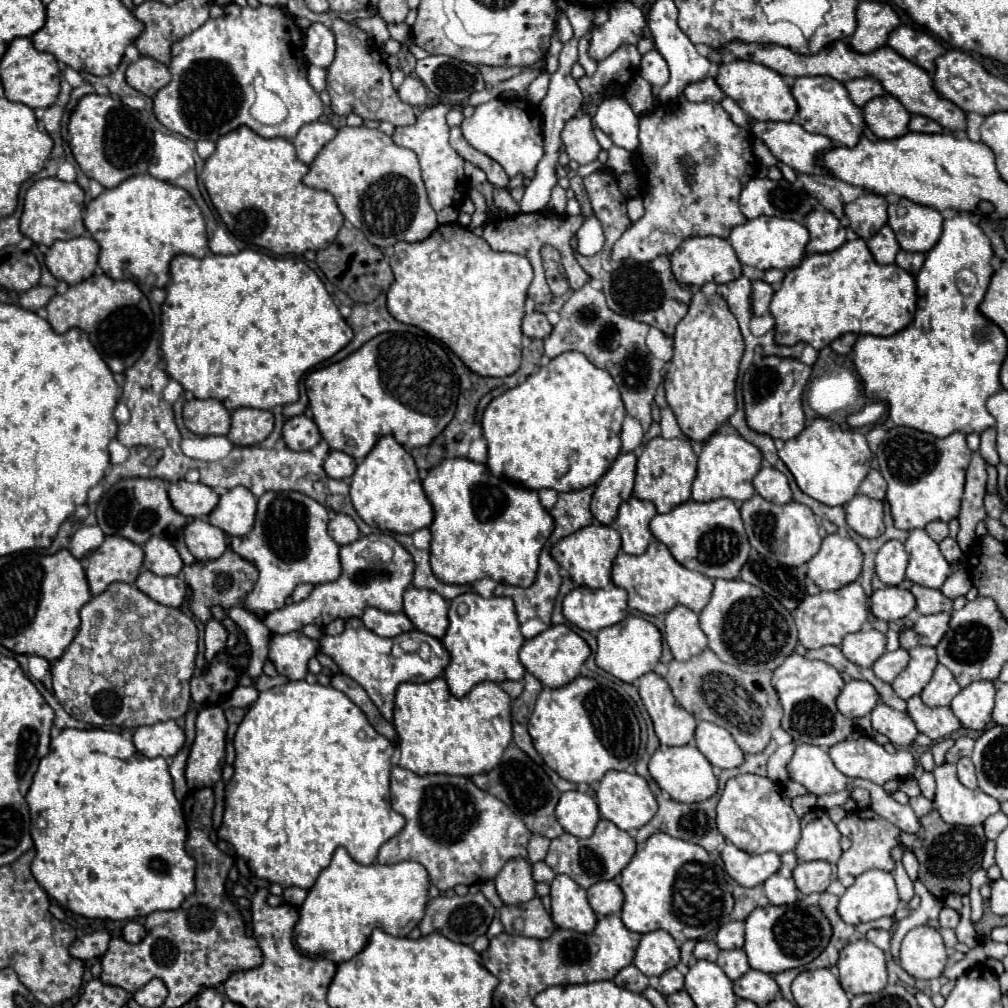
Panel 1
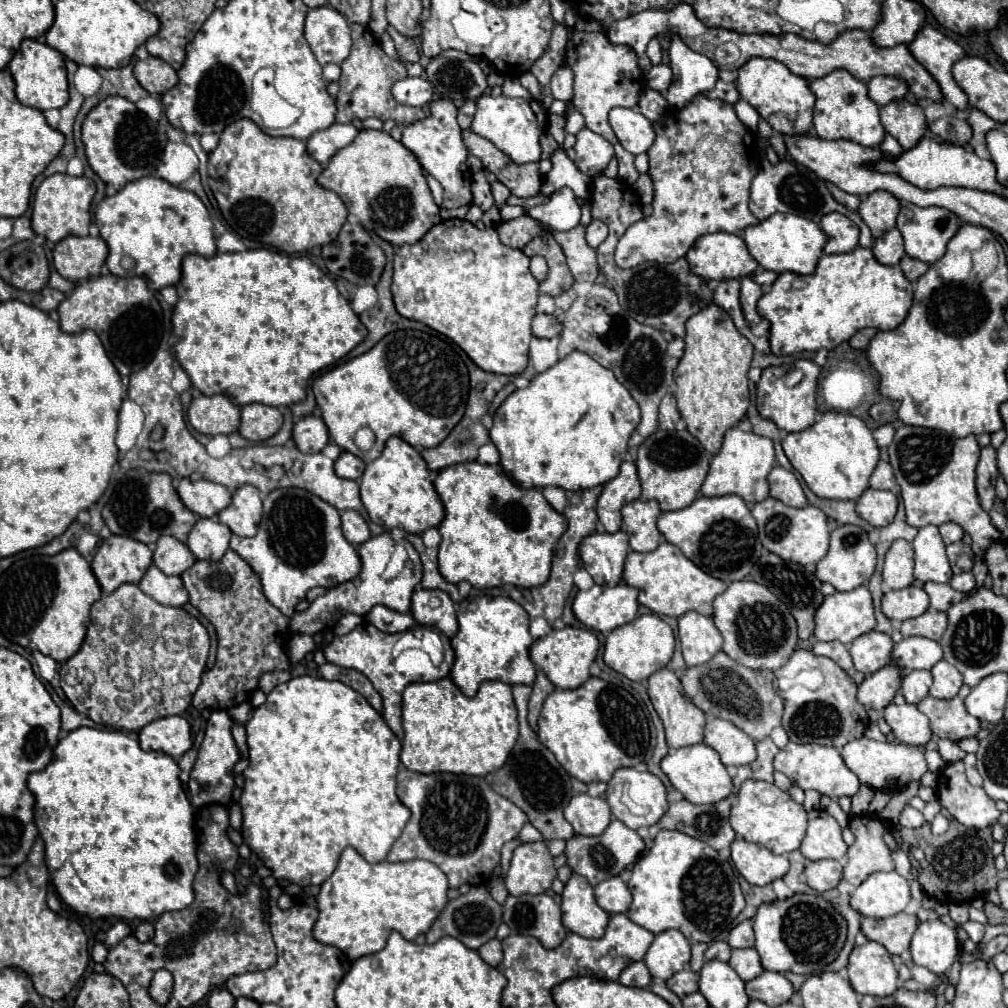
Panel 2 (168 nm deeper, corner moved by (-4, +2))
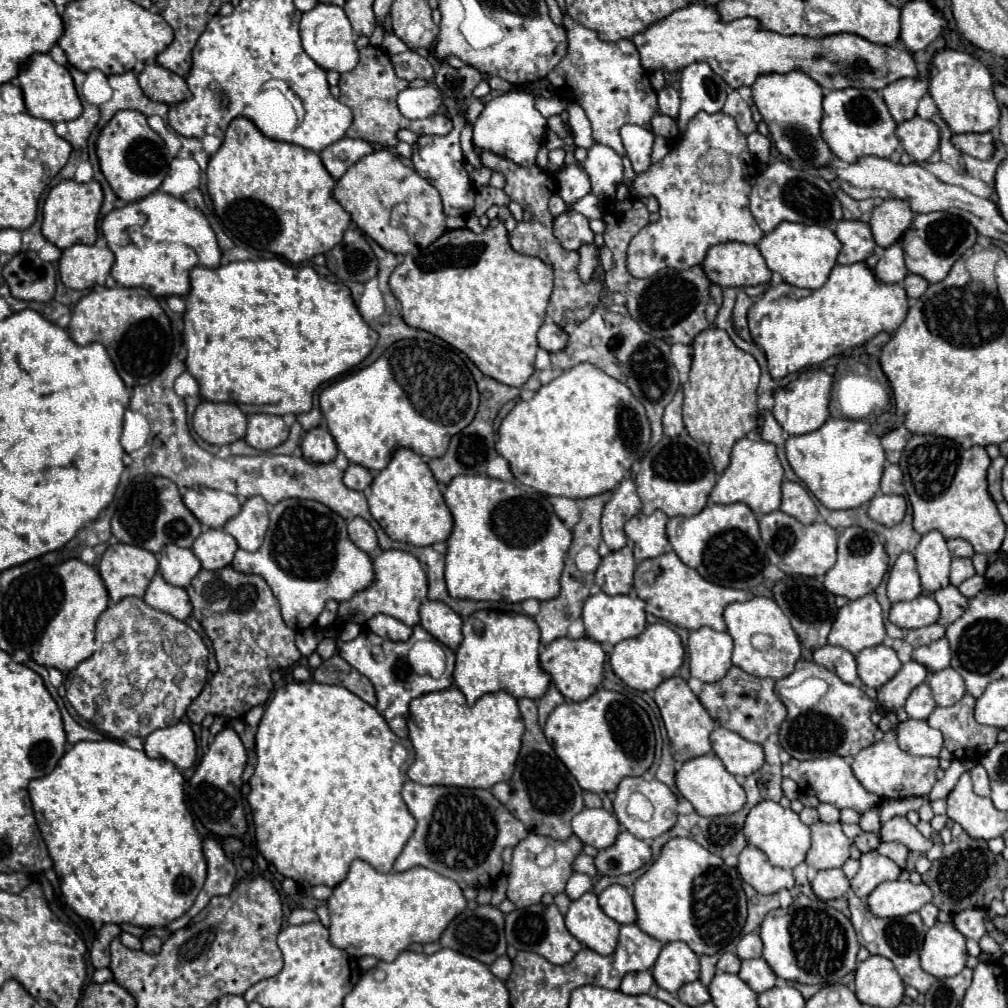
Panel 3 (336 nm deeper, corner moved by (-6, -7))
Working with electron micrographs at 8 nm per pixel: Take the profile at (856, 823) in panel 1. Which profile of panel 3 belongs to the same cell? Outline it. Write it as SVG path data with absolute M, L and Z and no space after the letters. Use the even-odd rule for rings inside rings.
M870 851L860 857L860 869L858 869L856 877L850 881L850 887L860 899L864 899L880 883L896 881L900 877L900 873L902 873L902 869L894 861L880 855L878 851Z

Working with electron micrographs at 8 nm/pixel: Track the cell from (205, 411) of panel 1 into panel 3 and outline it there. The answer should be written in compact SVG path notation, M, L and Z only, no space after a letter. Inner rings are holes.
M202 401L192 417L194 431L212 445L230 445L246 435L246 415L234 403Z

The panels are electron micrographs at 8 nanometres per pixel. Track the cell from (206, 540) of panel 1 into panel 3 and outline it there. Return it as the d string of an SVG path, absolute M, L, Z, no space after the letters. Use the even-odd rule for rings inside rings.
M206 529L194 541L192 551L204 569L220 571L232 563L234 553L238 551L238 543L224 529Z

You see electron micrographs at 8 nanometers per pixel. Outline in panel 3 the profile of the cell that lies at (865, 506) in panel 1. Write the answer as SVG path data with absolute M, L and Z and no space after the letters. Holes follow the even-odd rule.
M876 495L868 503L868 517L886 525L894 527L904 519L906 513L906 499L902 495Z

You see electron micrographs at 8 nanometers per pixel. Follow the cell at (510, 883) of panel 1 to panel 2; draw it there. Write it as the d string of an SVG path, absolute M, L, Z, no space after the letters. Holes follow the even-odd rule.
M526 842L518 846L504 878L510 896L544 894L556 878L552 860L546 842Z

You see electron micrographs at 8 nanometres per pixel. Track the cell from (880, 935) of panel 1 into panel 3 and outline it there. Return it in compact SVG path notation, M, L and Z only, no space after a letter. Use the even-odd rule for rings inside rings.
M848 893L848 905L850 905L850 913L852 913L850 921L856 929L858 943L862 947L866 947L872 955L882 955L882 957L890 959L906 985L912 985L920 993L926 993L928 987L932 987L934 977L920 967L920 949L922 949L922 943L924 943L924 925L922 925L920 915L910 913L906 917L882 919L882 917L872 915L866 901L858 899L854 893Z

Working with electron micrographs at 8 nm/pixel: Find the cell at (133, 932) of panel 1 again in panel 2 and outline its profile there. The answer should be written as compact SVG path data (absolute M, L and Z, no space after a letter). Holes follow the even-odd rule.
M140 922L134 930L134 936L140 940L140 942L148 942L152 936L154 936L154 926L152 922Z

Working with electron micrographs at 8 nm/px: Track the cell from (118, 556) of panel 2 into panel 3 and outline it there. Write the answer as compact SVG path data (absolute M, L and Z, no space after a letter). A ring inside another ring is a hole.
M112 545L104 551L98 571L114 603L124 597L142 597L150 579L158 571L154 553L134 545Z

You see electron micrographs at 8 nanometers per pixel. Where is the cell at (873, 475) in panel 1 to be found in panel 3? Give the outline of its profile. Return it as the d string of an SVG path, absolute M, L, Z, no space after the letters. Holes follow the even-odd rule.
M886 465L880 487L882 487L882 493L904 495L904 475L898 465Z

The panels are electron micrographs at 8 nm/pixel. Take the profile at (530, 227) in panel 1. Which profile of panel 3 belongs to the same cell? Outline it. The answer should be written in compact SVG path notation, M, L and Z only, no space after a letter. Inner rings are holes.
M584 245L578 249L580 253L580 265L578 265L578 275L582 281L588 281L592 279L592 273L594 273L594 267L598 263L598 249L594 245Z

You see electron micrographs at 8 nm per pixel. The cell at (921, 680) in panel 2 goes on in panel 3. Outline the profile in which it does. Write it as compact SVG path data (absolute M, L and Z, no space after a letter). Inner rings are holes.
M926 683L916 687L904 705L910 719L928 719L928 715L934 711L934 707L936 707L936 703L934 703L932 691Z

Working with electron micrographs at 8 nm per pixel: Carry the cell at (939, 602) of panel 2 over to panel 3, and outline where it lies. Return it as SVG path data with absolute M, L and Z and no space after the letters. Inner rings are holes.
M948 585L948 587L940 589L940 591L936 591L934 599L940 605L940 617L946 623L954 623L968 607L968 599L954 585Z

